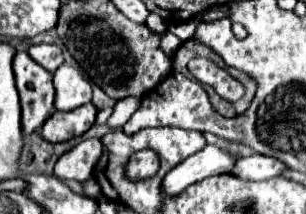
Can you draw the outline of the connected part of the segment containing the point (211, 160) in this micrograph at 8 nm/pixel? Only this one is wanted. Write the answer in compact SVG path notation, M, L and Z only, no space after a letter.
M204 146L202 152L196 152L194 156L180 162L176 168L172 168L162 182L162 198L174 198L180 192L184 192L190 184L200 182L208 176L226 174L230 172L234 160L238 156L218 148L218 146Z

